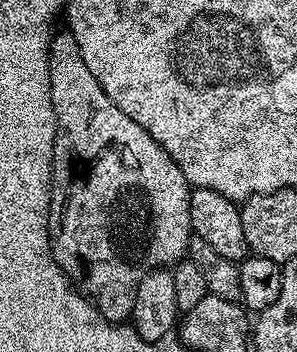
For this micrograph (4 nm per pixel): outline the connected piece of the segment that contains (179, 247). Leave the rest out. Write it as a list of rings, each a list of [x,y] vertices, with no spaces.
[[[67,30],[57,31],[50,42],[48,51],[48,69],[50,70],[50,94],[54,102],[54,114],[56,115],[56,137],[54,138],[54,158],[52,159],[52,197],[50,198],[50,210],[48,211],[48,233],[52,243],[52,253],[58,262],[58,266],[63,270],[68,279],[73,282],[84,280],[82,291],[96,309],[104,316],[106,320],[113,322],[124,322],[129,319],[134,310],[134,294],[138,294],[138,282],[146,278],[146,274],[157,270],[167,269],[169,266],[175,266],[185,259],[188,242],[192,239],[192,223],[190,222],[190,185],[187,178],[178,170],[174,158],[162,150],[130,114],[122,114],[114,102],[98,86],[98,78],[90,74],[90,69],[86,62],[82,62],[82,50],[78,50],[78,42],[74,42],[72,33]]]

